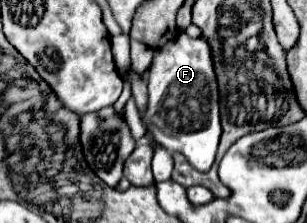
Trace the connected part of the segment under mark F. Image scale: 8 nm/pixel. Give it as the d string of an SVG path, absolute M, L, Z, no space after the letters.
M181 32L175 40L157 48L147 70L147 86L149 100L143 122L149 136L169 152L181 152L193 168L209 170L221 136L219 90L209 44Z

